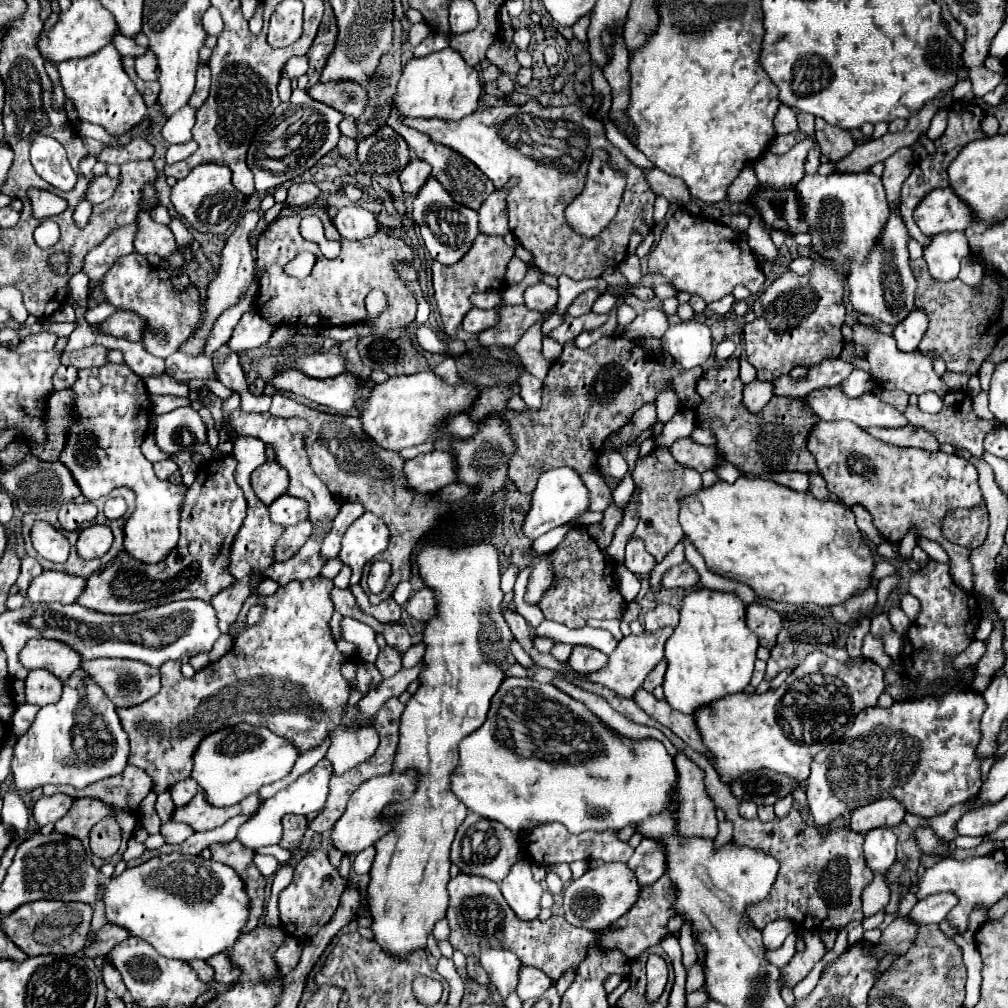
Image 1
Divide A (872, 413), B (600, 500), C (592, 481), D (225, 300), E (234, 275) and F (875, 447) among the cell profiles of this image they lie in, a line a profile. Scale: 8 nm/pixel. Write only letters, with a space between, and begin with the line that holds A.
A
B C
D E
F

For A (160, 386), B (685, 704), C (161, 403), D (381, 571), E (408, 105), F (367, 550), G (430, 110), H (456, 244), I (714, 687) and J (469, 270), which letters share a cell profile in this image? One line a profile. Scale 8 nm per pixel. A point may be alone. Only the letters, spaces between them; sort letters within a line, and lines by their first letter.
A
B I
C
D
E G
F
H
J

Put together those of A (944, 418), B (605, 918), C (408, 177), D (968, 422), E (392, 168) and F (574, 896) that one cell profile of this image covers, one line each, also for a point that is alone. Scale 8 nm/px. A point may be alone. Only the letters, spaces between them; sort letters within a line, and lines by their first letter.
A D
B F
C
E

